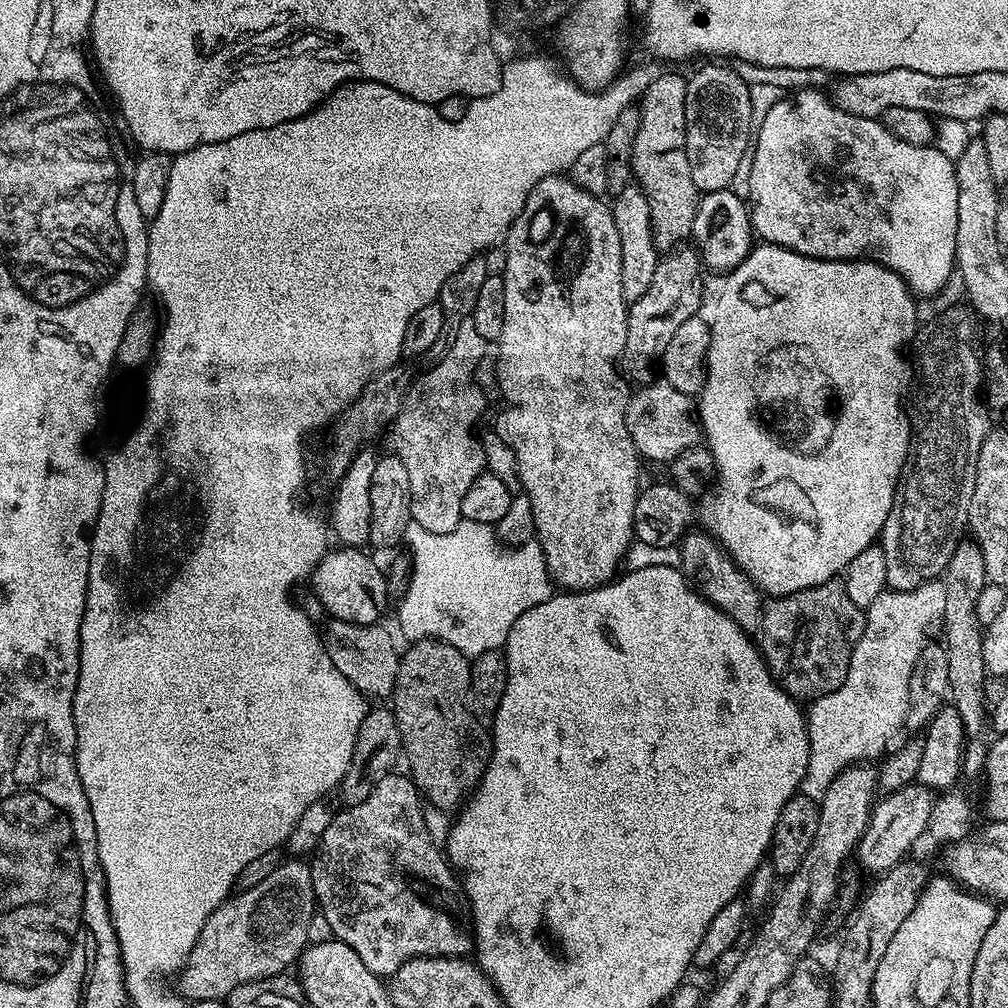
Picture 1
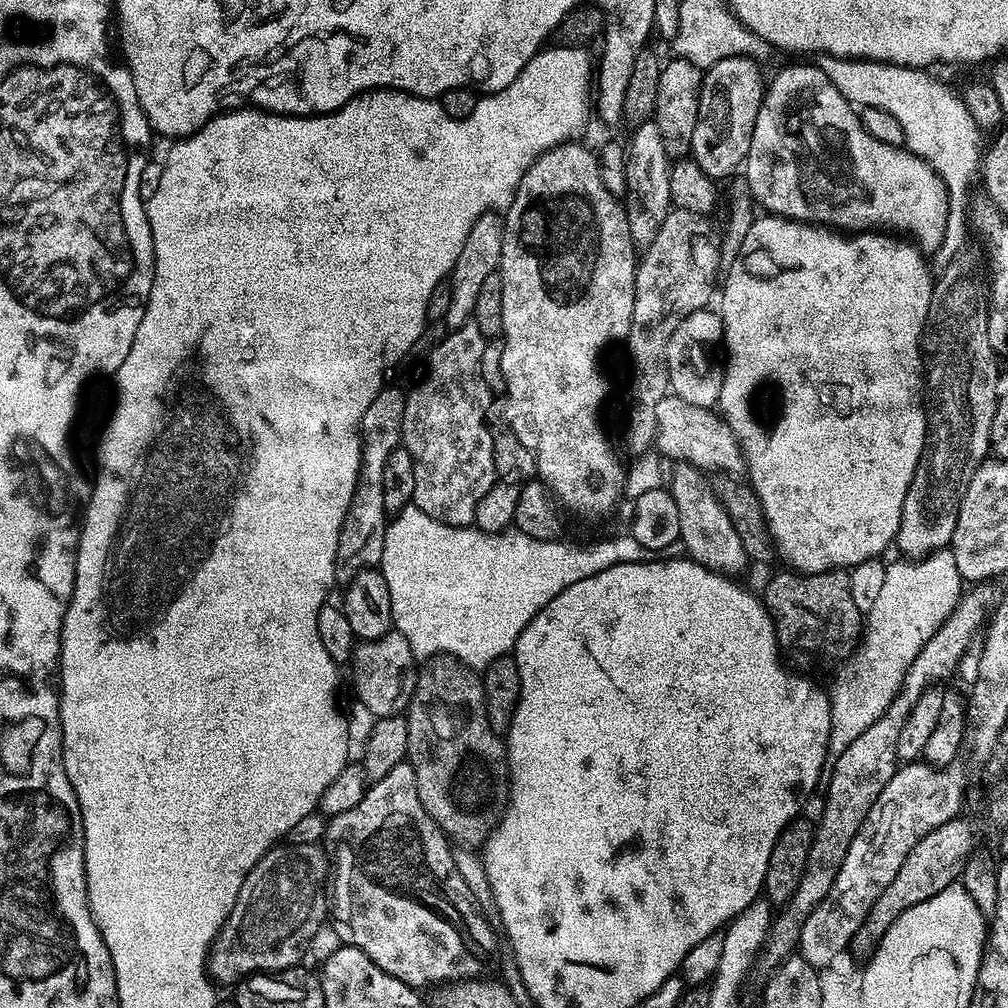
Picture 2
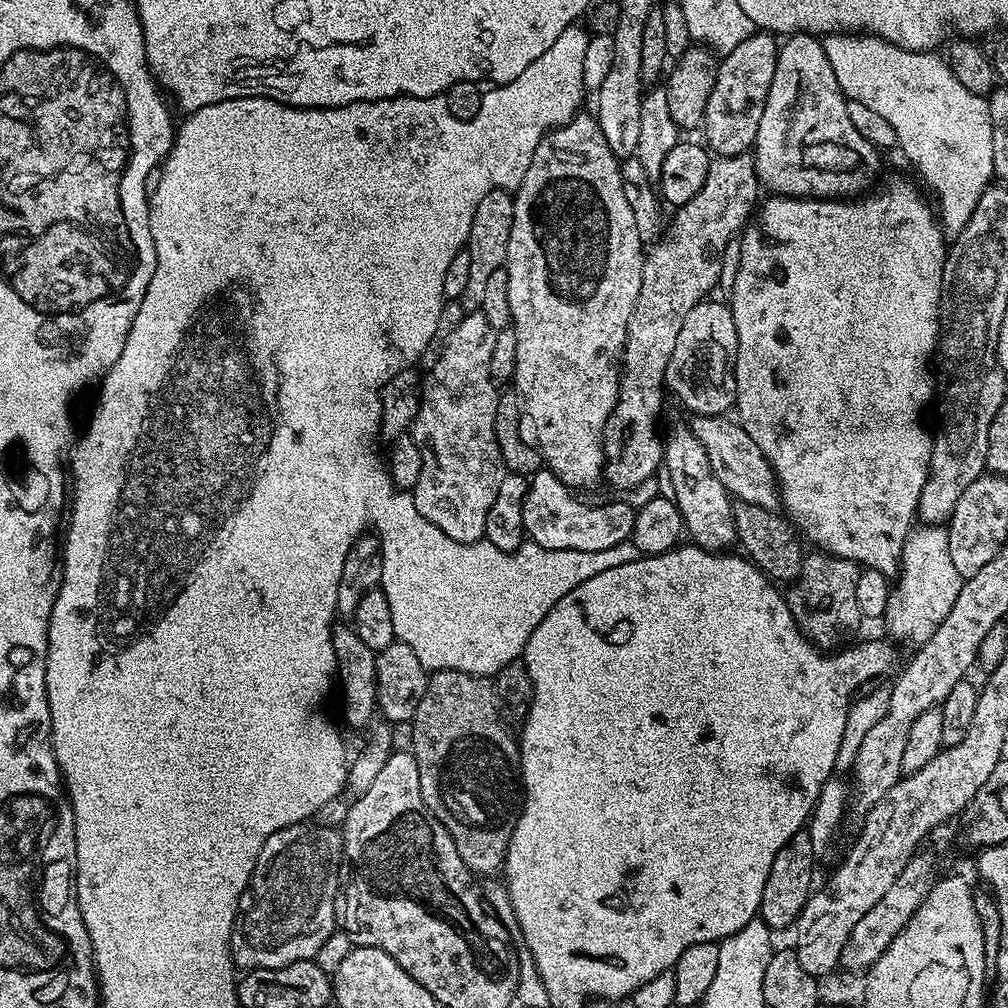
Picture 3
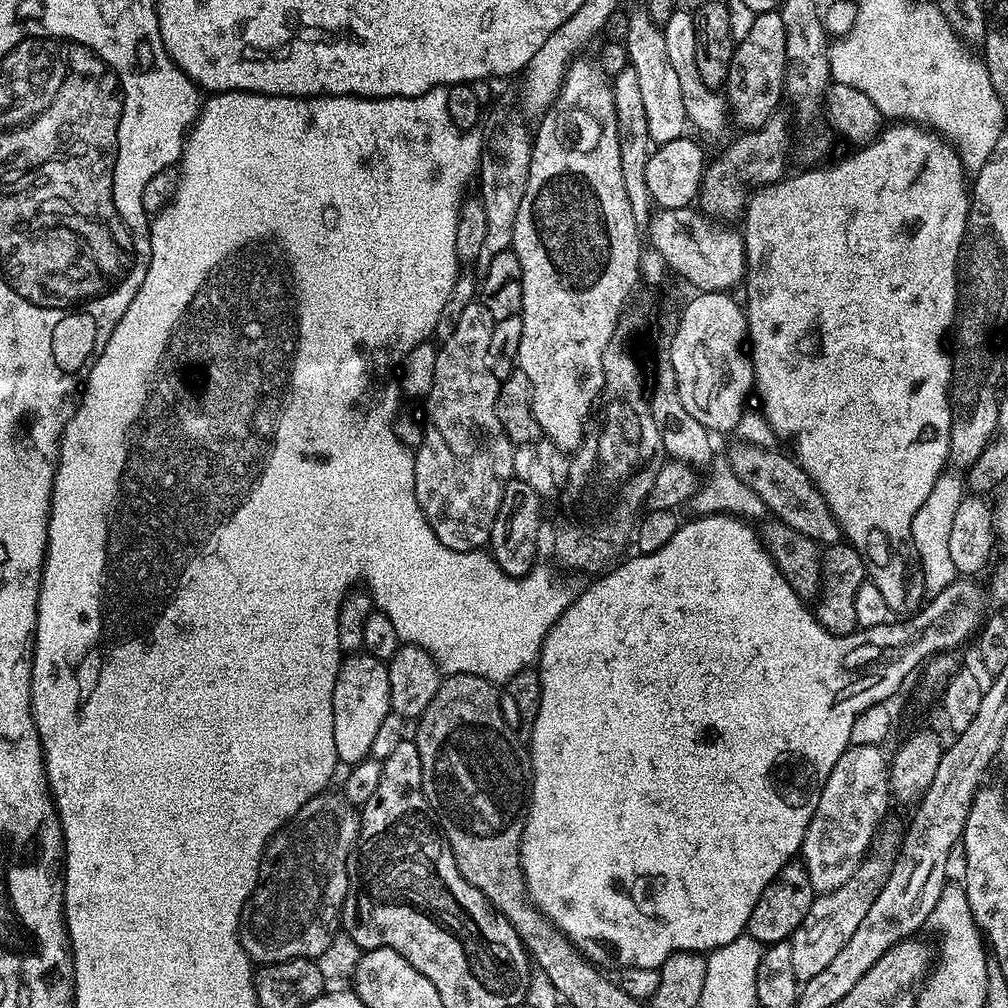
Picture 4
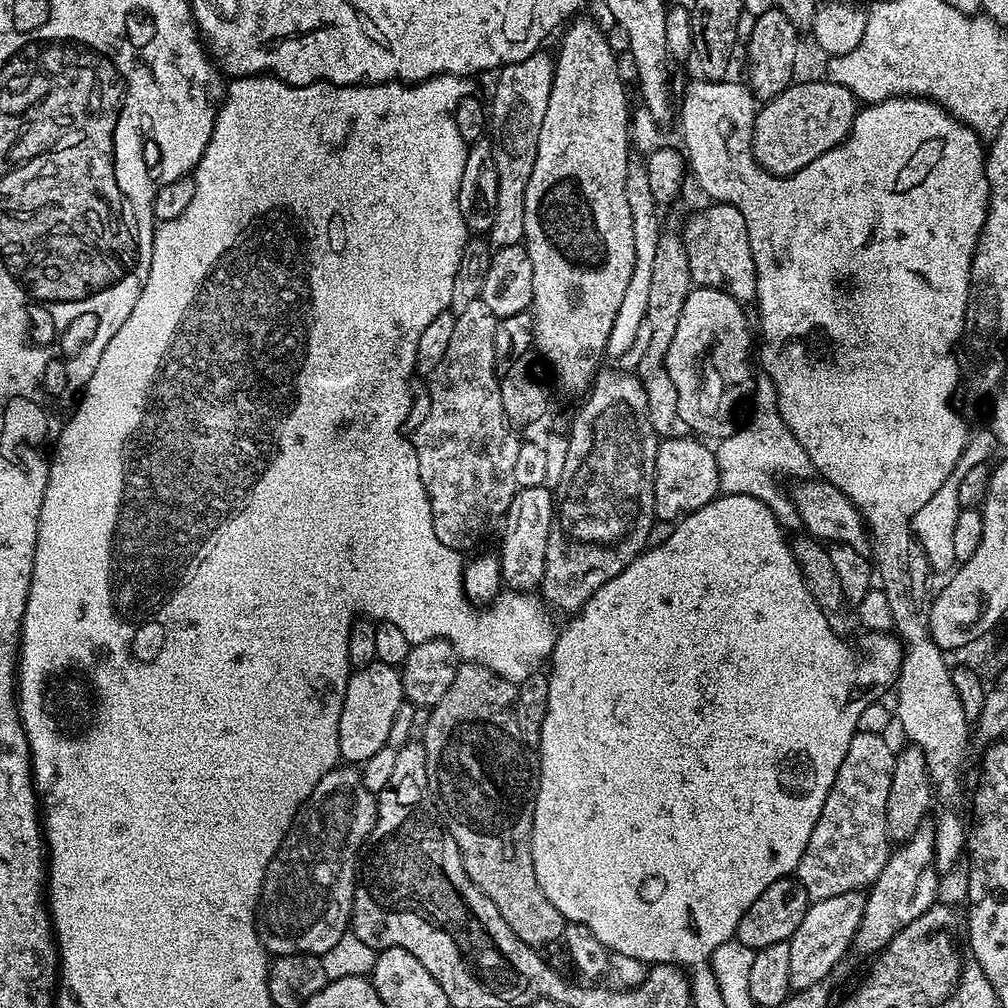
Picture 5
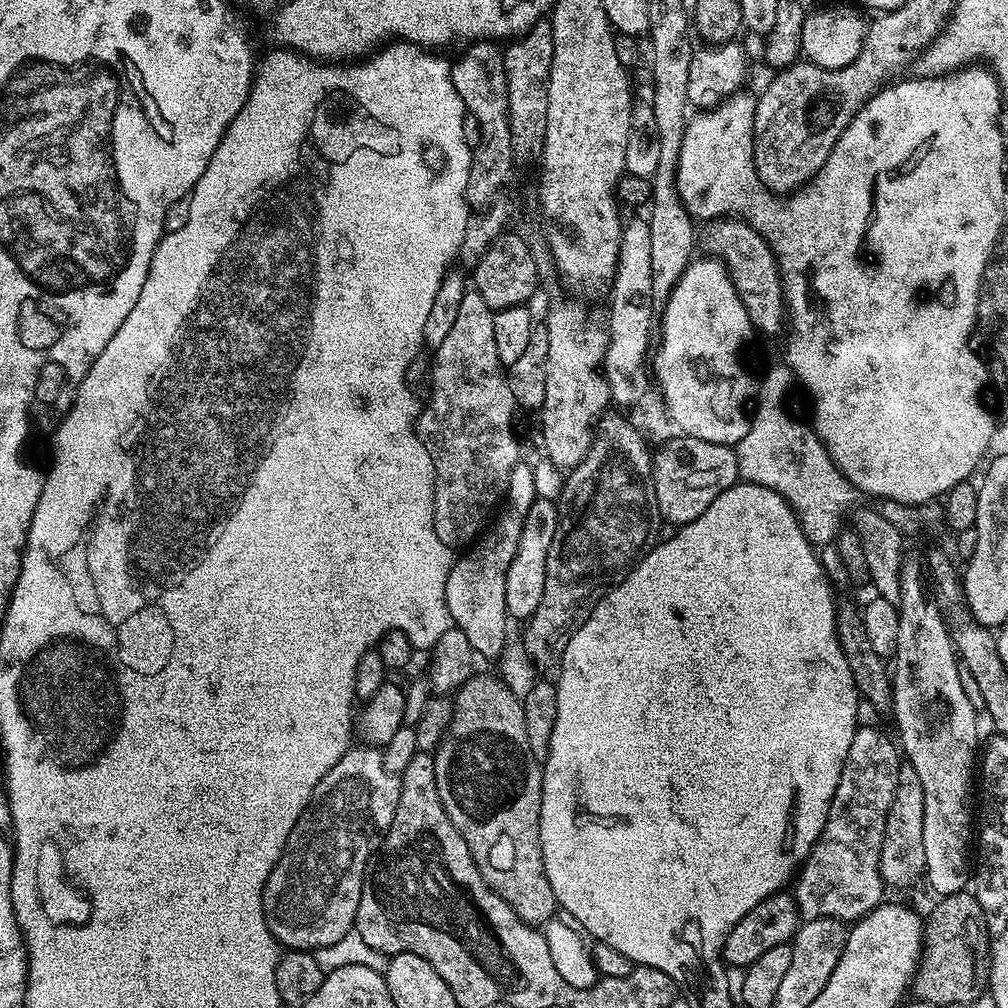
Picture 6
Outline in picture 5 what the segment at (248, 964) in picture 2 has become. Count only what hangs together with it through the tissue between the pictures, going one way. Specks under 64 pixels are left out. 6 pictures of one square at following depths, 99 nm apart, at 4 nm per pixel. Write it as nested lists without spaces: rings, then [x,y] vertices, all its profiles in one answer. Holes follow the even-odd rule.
[[[355,767],[331,768],[318,786],[314,786],[310,798],[301,806],[286,838],[264,872],[260,903],[256,906],[256,934],[265,952],[276,956],[303,954],[321,957],[349,931],[358,857],[375,821],[376,796],[363,787],[361,773]]]

